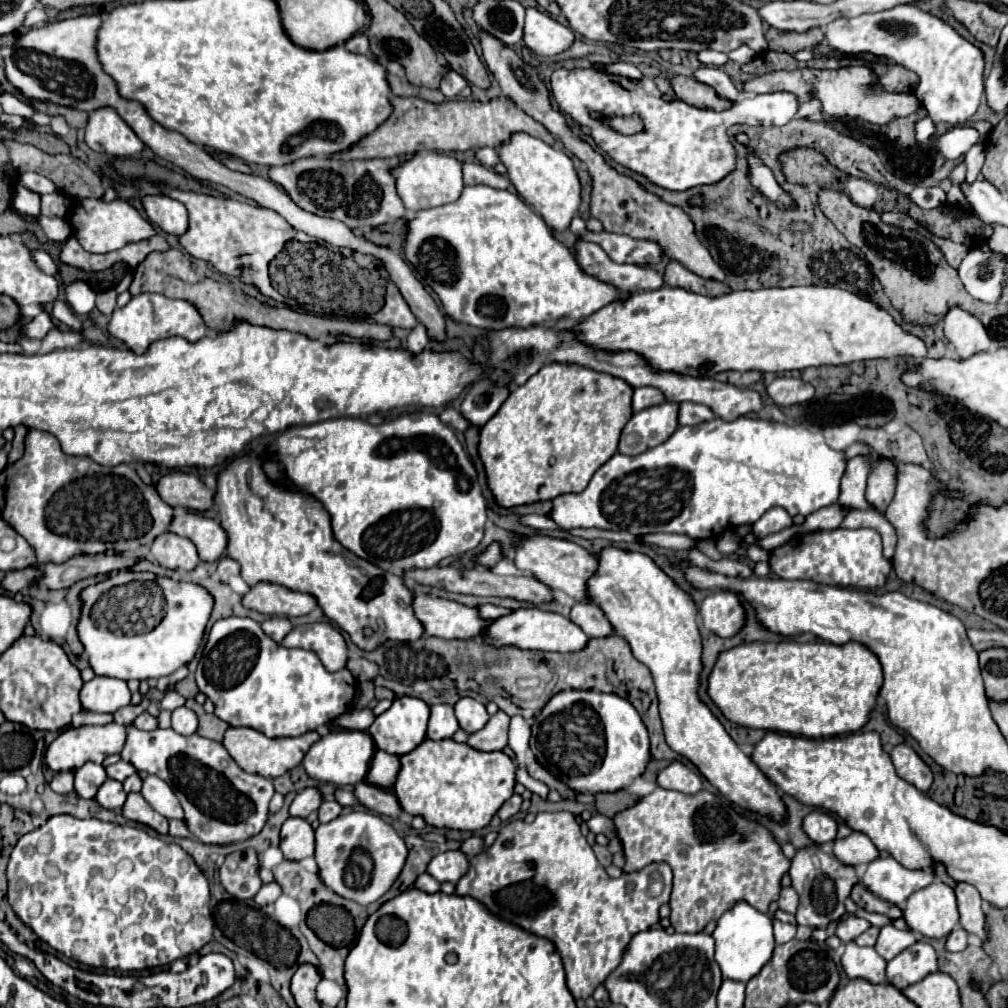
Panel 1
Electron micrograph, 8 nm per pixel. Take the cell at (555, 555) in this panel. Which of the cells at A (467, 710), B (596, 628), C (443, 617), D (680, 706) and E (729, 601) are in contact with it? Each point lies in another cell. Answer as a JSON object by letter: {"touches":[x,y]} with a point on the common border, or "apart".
{"A":"apart","B":{"touches":[580,601]},"C":"apart","D":{"touches":[590,576]},"E":"apart"}

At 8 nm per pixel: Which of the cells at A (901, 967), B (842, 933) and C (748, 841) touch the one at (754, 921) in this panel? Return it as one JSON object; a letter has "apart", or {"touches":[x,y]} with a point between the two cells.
{"A":"apart","B":"apart","C":{"touches":[746,903]}}

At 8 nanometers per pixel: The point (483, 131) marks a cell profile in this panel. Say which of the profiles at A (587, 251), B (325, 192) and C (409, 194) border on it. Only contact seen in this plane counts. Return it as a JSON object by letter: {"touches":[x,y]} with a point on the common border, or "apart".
{"A":"apart","B":{"touches":[370,158]},"C":{"touches":[435,151]}}

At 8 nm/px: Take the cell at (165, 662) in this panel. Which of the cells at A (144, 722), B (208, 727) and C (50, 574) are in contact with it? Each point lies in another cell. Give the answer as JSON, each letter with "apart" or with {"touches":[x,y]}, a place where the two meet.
{"A":"apart","B":"apart","C":{"touches":[119,570]}}

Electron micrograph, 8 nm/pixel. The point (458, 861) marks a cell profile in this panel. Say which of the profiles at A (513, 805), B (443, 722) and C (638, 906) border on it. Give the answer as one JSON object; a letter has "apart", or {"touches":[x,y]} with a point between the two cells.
{"A":"apart","B":"apart","C":{"touches":[466,872]}}

